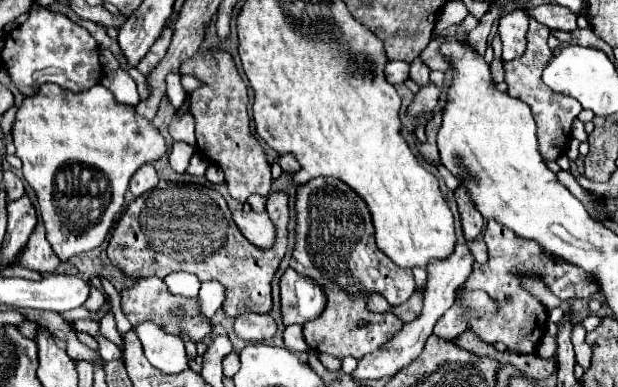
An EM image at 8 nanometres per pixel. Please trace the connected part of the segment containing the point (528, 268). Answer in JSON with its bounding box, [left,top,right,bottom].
[462,221,598,353]

